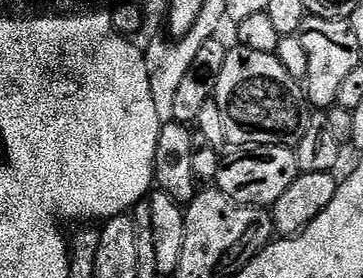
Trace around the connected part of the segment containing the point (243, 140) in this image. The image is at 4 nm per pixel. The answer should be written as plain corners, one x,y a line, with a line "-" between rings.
237,45
226,52
212,102
222,114
226,143
234,149
264,145
297,148
312,118
303,84
280,65
277,54
256,53
256,49

